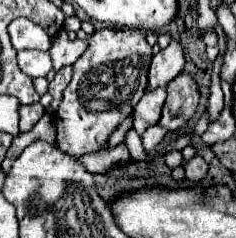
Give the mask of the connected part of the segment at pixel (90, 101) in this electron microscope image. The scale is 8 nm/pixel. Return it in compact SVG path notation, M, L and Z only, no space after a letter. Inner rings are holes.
M140 29L96 31L88 41L88 49L72 65L72 81L64 89L64 99L56 111L56 145L74 157L106 149L110 133L134 111L134 105L146 93L150 59L152 59L152 47L146 43L146 35Z

